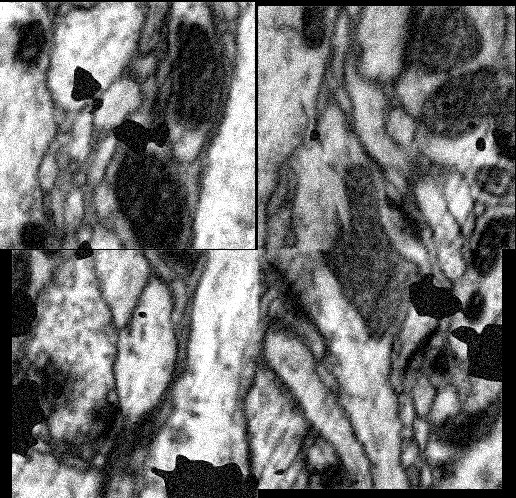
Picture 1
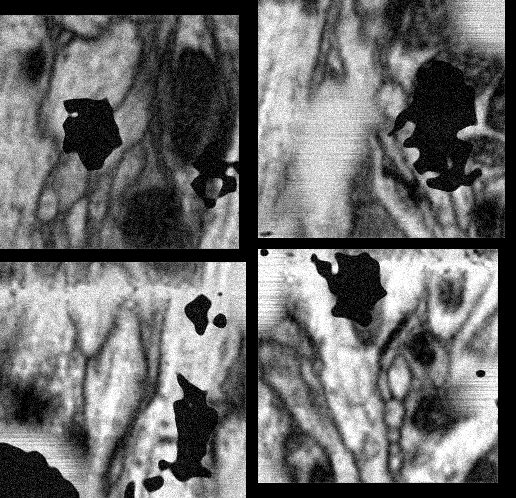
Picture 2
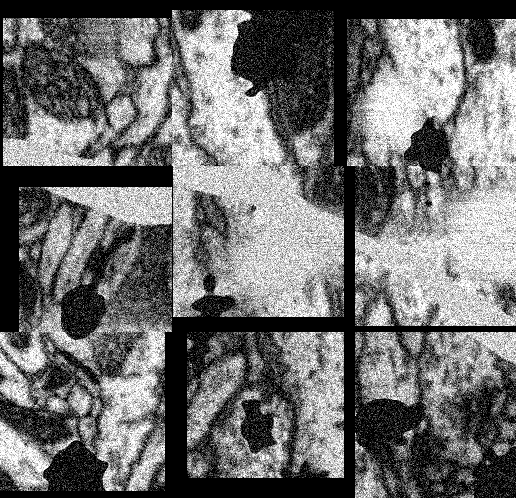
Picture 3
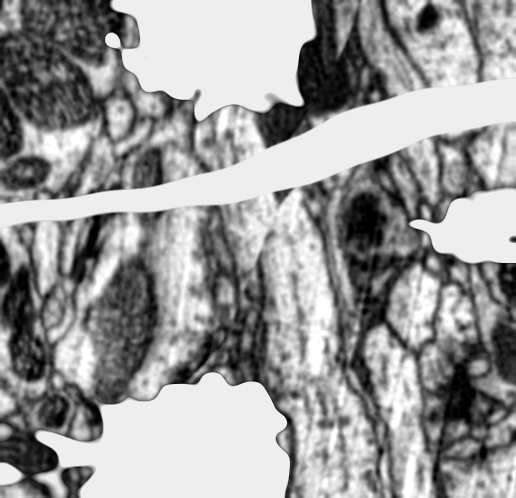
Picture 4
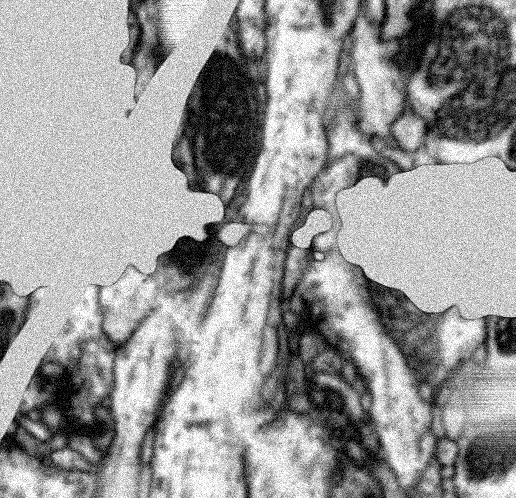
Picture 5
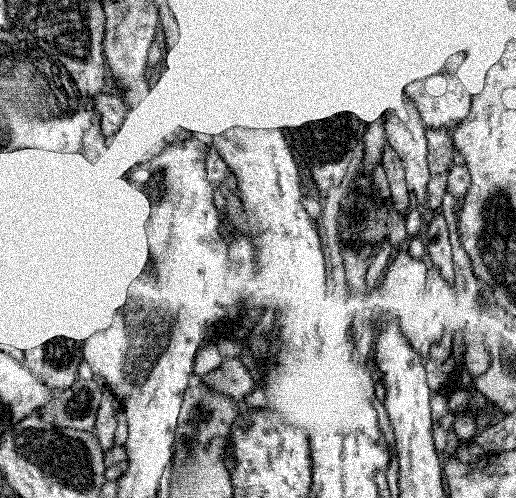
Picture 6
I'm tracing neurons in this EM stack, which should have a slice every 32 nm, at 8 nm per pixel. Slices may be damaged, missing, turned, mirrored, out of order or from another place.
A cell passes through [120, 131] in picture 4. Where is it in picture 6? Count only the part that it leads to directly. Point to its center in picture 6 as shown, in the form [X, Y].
[112, 109]

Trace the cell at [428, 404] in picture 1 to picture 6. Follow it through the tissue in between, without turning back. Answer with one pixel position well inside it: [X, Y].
[107, 418]

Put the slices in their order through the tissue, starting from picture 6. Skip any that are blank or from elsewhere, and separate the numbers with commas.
6, 4, 5, 2, 3, 1

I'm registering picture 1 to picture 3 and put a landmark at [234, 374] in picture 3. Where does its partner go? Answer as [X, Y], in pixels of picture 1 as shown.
[278, 357]

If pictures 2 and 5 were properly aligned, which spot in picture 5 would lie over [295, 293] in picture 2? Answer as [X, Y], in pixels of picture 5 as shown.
[337, 327]

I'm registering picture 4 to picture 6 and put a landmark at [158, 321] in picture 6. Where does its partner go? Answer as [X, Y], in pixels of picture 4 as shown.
[129, 339]

